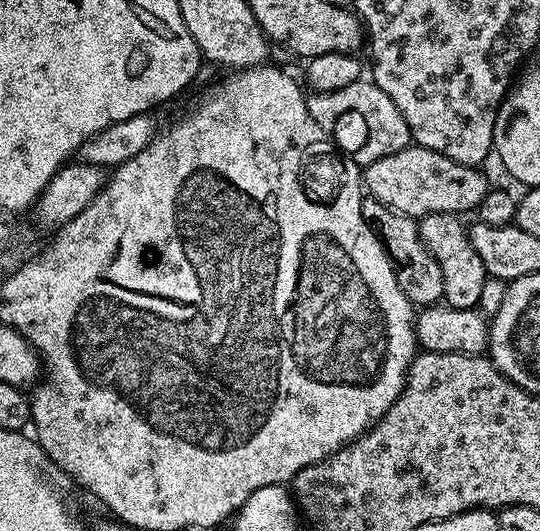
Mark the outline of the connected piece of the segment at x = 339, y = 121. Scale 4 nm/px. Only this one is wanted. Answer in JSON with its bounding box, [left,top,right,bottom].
[307,81,412,169]

